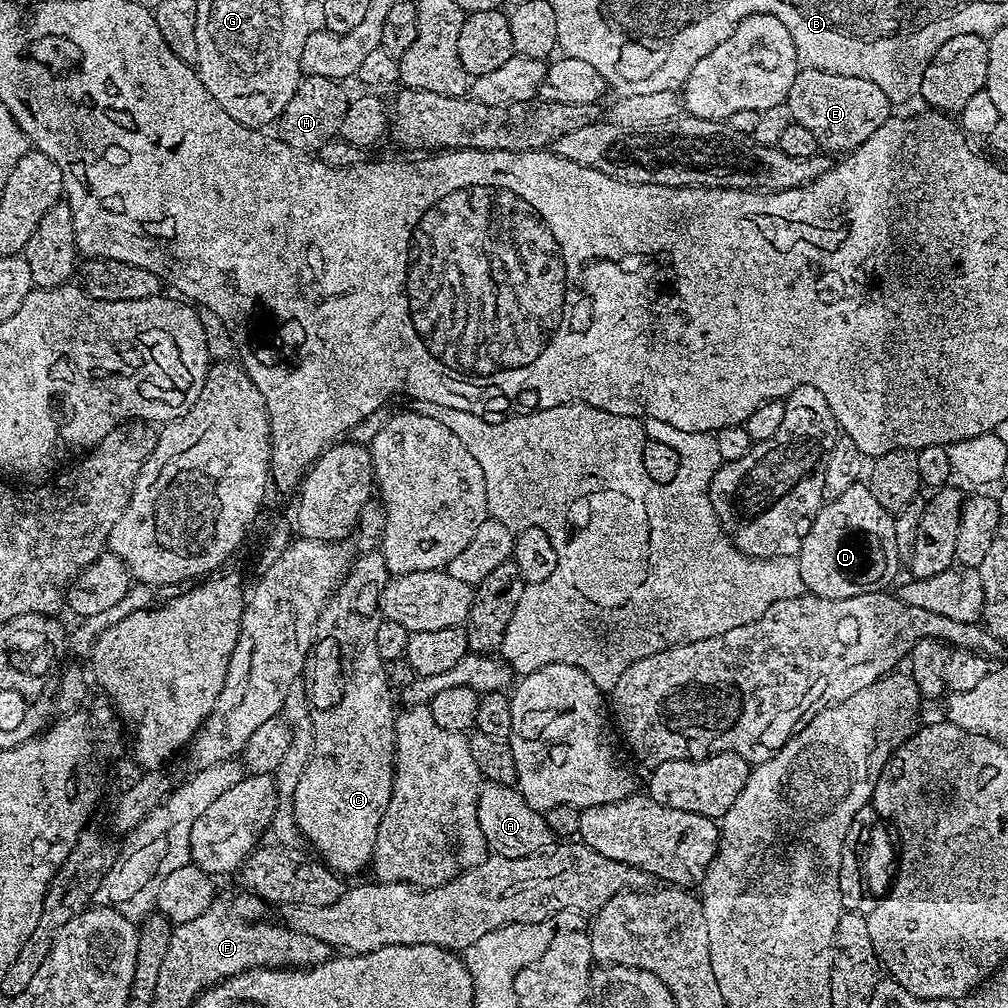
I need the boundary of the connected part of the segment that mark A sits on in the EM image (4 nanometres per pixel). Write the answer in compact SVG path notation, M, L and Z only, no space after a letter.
M481 783L478 824L482 826L482 834L486 838L489 849L497 856L506 858L539 856L553 847L554 835L547 825L545 813L534 811L526 802L519 787L511 784Z

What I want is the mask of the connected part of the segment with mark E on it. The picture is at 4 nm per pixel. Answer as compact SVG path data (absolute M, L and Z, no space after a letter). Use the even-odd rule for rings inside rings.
M807 66L799 69L786 103L792 123L810 130L817 149L828 154L847 154L862 146L862 142L866 142L866 138L870 138L870 134L874 134L874 130L887 122L894 112L886 94L882 94L882 90L866 78L834 74Z

